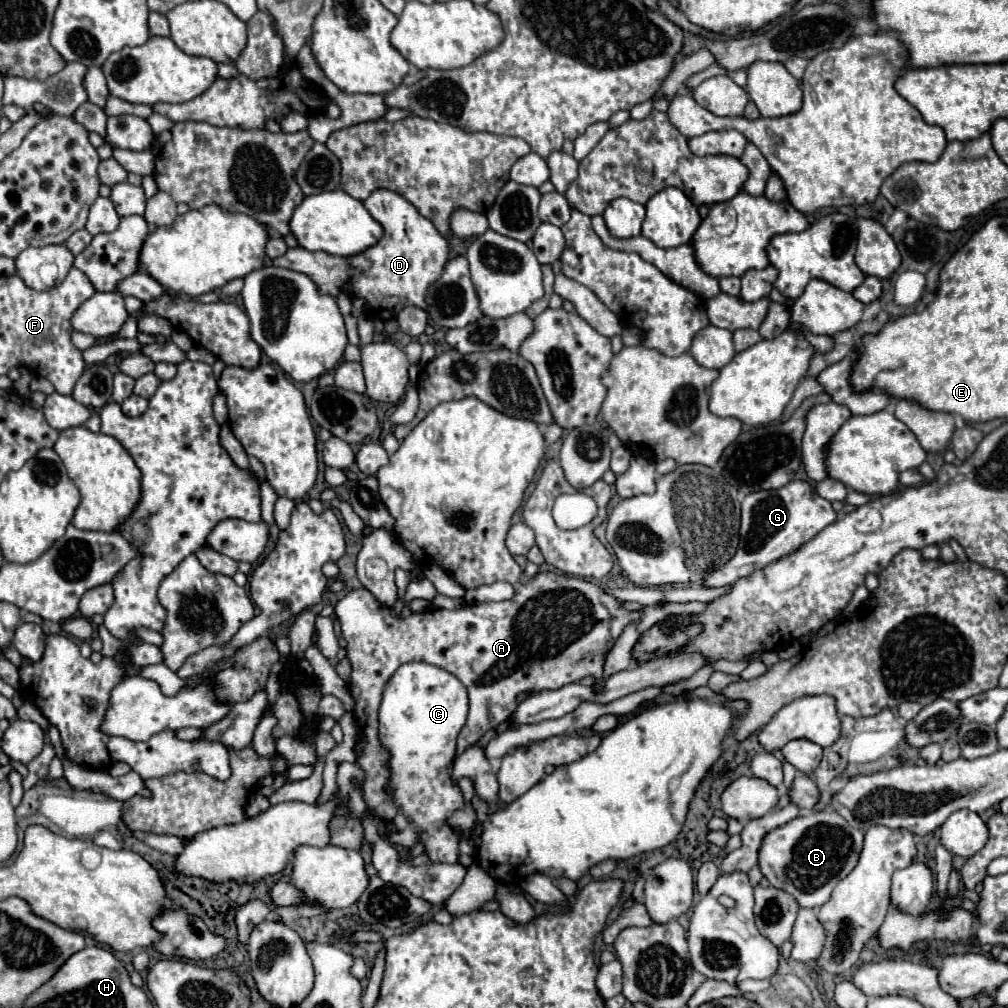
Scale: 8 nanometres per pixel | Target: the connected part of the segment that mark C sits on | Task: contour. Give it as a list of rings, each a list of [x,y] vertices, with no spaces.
[[[408,662],[396,670],[396,674],[386,682],[382,704],[378,710],[378,738],[380,744],[388,750],[388,784],[384,790],[394,798],[398,812],[418,830],[420,844],[426,848],[430,862],[460,862],[458,844],[462,834],[448,824],[448,814],[464,808],[464,796],[460,786],[452,780],[452,766],[456,758],[456,738],[466,722],[468,714],[468,694],[462,682],[448,674],[446,670],[426,664],[426,662]]]

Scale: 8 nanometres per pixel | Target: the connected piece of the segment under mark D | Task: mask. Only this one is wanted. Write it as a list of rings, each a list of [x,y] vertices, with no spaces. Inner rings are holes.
[[[374,190],[364,208],[370,216],[382,224],[384,236],[364,252],[354,256],[332,256],[326,252],[310,252],[302,246],[288,248],[284,256],[274,258],[274,266],[296,270],[316,282],[320,294],[338,298],[340,292],[350,298],[366,300],[364,316],[370,320],[392,320],[402,308],[416,306],[426,310],[428,286],[440,278],[444,264],[448,262],[448,242],[440,236],[434,224],[424,218],[408,200],[392,190]]]

